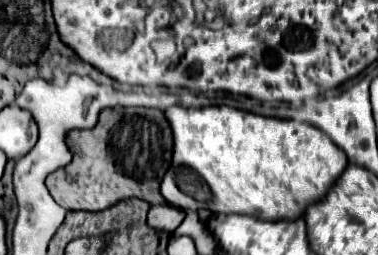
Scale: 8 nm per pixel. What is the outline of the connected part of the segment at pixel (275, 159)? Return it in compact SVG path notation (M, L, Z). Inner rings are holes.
M177 104L167 108L165 116L175 136L175 148L171 166L161 180L161 194L167 202L187 212L209 208L223 214L249 214L261 220L293 220L303 216L307 204L321 200L327 188L331 188L331 182L349 164L345 152L327 134L305 122L259 116L231 106L183 108Z

